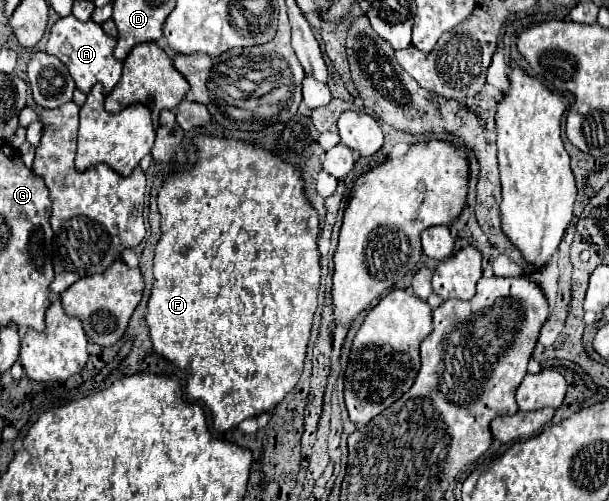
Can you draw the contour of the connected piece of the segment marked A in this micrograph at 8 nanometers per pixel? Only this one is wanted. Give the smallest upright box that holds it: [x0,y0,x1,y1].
[47,16,121,96]

